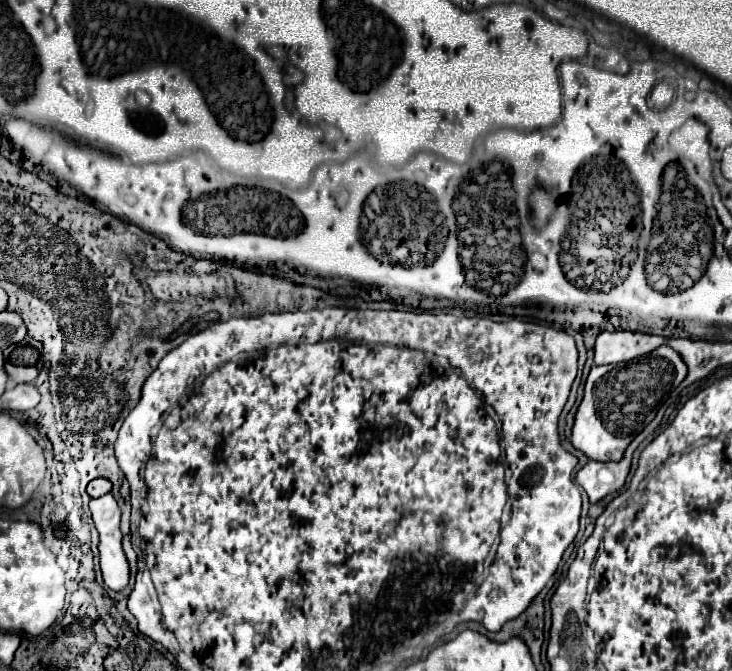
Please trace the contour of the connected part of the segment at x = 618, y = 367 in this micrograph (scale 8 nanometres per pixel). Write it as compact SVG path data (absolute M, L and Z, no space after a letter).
M667 346L631 362L593 366L585 382L585 396L575 414L571 444L589 460L621 460L629 442L655 418L669 392L677 388L685 376L687 366L679 354Z

